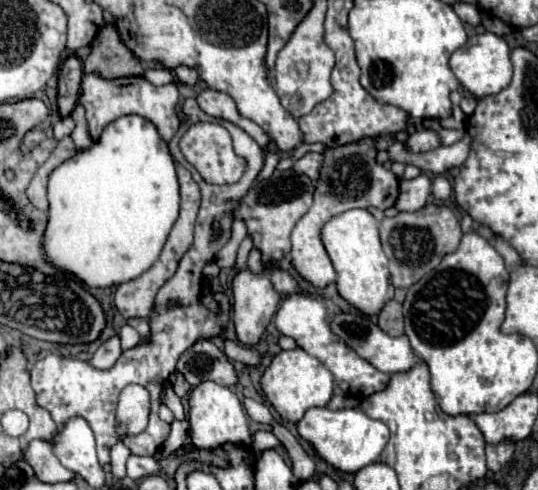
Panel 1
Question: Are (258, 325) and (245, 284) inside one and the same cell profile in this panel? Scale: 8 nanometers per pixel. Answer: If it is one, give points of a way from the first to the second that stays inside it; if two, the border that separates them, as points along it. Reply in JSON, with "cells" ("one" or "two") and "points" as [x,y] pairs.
{"cells":"one","points":[[255,313]]}

